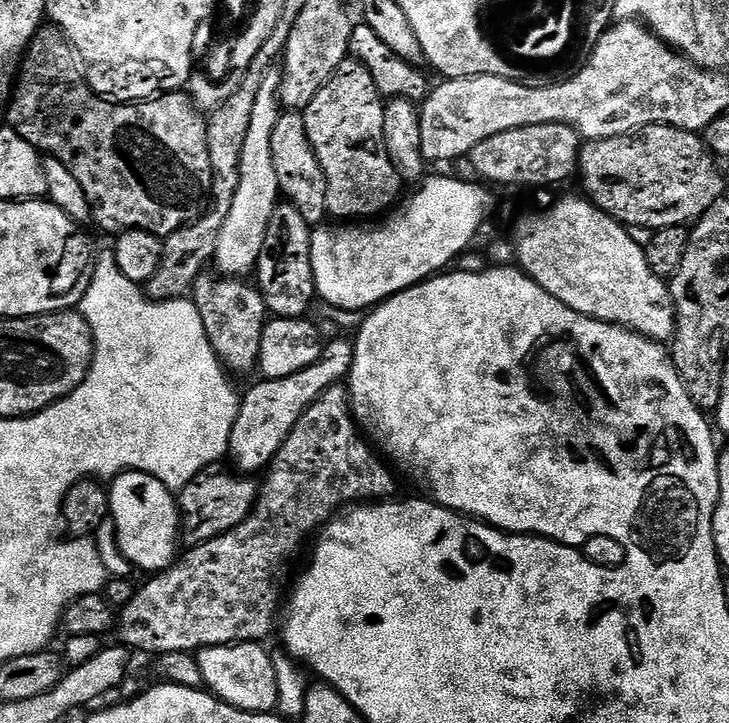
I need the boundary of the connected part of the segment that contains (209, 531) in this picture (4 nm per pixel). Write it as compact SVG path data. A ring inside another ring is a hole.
M217 462L206 466L185 488L179 489L180 522L183 535L196 532L197 541L209 540L229 532L251 514L260 499L260 484L251 475L237 474L231 467Z

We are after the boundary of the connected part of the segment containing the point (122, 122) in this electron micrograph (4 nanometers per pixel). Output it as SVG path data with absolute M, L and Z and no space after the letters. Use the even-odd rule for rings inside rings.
M55 26L40 27L28 44L28 51L24 53L18 65L18 75L15 77L10 103L6 109L6 115L8 115L7 127L16 131L26 142L36 145L41 153L47 154L51 159L66 165L74 174L74 178L78 178L78 186L82 186L82 194L86 194L89 202L95 201L96 192L100 192L100 208L98 204L94 212L94 224L97 224L102 231L119 234L128 232L132 228L140 228L144 232L149 232L161 238L171 238L179 228L192 223L201 215L206 204L206 193L212 187L212 166L210 164L208 126L205 117L195 107L191 97L184 90L169 90L157 96L155 100L146 100L134 104L117 104L105 100L89 88L85 73L79 67L81 68L81 65L73 53L72 46L64 39L60 29Z

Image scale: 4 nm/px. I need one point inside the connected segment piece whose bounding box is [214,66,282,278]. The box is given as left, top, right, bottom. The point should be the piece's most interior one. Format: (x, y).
(240, 241)

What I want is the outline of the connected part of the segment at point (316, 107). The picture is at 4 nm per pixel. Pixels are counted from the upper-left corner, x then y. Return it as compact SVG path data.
M346 58L328 79L326 86L322 86L318 94L314 94L314 102L303 109L310 146L314 146L314 154L318 154L318 162L322 162L322 170L326 174L328 216L337 221L364 222L367 221L364 220L367 216L383 217L401 199L402 181L394 170L394 162L390 162L390 154L386 154L386 142L382 134L385 103L385 97L380 95L378 86L374 86L374 78L370 78L366 66L362 66L362 62Z

